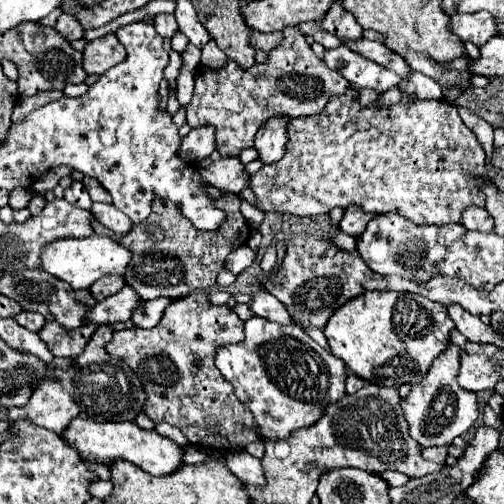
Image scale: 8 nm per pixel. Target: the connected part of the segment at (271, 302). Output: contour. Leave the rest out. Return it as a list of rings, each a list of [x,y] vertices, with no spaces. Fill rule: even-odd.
[[[260,292],[254,296],[254,302],[250,304],[252,312],[256,316],[262,316],[270,322],[276,322],[276,324],[290,324],[290,326],[300,326],[300,324],[294,324],[294,320],[290,320],[290,312],[286,312],[286,308],[282,308],[282,302],[274,296],[270,296],[268,292]]]

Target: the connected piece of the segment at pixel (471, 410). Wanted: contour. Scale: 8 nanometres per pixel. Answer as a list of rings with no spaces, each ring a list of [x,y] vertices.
[[[450,342],[450,348],[434,360],[430,372],[422,376],[416,384],[412,384],[412,392],[402,400],[404,416],[410,424],[410,436],[422,446],[446,446],[456,436],[462,436],[472,428],[478,418],[478,400],[474,392],[466,392],[458,384],[458,368],[460,368],[460,346]]]

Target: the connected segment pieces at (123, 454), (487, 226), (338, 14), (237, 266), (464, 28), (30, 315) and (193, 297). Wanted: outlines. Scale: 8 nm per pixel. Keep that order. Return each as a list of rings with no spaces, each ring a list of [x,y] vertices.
[[[74,418],[66,432],[62,432],[62,438],[66,444],[72,444],[72,448],[80,454],[80,458],[86,458],[88,462],[98,464],[114,464],[114,460],[128,460],[146,470],[152,476],[164,476],[182,466],[182,448],[176,446],[172,440],[160,436],[156,430],[142,430],[134,422],[94,422],[84,418]]]
[[[470,206],[464,210],[462,224],[468,230],[476,230],[476,232],[492,232],[492,228],[494,228],[492,216],[484,208],[476,208],[476,206]]]
[[[334,2],[332,8],[326,12],[322,28],[340,40],[362,40],[362,26],[354,20],[354,16],[342,8],[340,2]]]
[[[244,244],[238,250],[234,250],[234,254],[230,254],[230,258],[234,258],[234,274],[240,274],[242,270],[246,270],[254,262],[256,254],[252,252],[252,248],[248,248]]]
[[[474,12],[474,14],[454,14],[450,18],[450,32],[454,32],[462,42],[472,42],[478,48],[486,44],[492,36],[498,34],[498,26],[494,24],[494,16],[490,12]]]
[[[20,312],[20,314],[14,316],[14,320],[20,326],[24,326],[24,328],[28,328],[32,332],[40,332],[44,328],[44,324],[46,324],[46,318],[44,316],[38,316],[36,312]]]
[[[196,290],[170,304],[158,326],[150,330],[132,326],[114,332],[106,350],[122,358],[140,376],[148,394],[144,412],[156,424],[168,422],[176,426],[200,450],[234,452],[258,440],[260,432],[246,406],[234,400],[232,388],[228,388],[214,364],[214,356],[222,344],[238,344],[242,340],[242,328],[244,322],[232,308],[226,304],[214,306],[208,302],[206,290]]]

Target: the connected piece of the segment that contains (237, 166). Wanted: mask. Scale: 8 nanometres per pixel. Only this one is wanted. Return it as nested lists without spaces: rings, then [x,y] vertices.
[[[218,152],[210,154],[206,160],[198,164],[198,170],[202,172],[204,180],[210,186],[216,186],[226,192],[242,192],[250,188],[250,176],[246,172],[246,166],[238,160],[238,156],[220,156]]]

